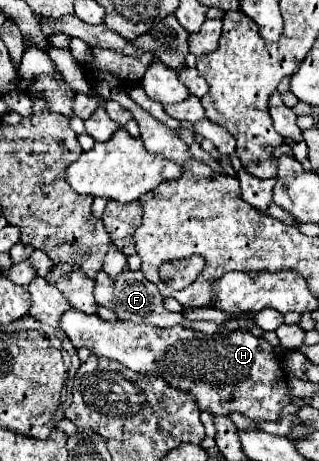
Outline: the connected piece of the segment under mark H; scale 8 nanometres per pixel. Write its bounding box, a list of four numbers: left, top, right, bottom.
[59,309,293,421]

